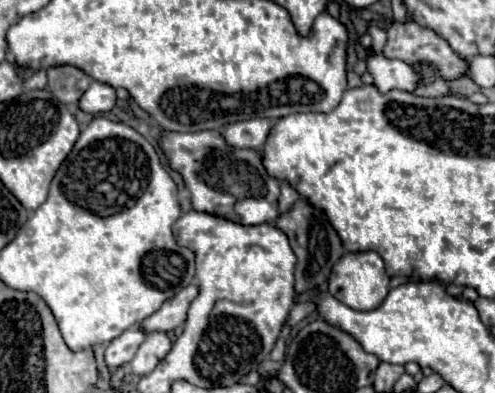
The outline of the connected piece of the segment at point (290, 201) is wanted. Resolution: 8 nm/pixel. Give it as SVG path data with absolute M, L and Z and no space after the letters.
M282 182L280 188L282 188L282 196L280 196L278 204L280 204L280 212L284 214L284 212L288 212L288 210L298 202L298 194L296 194L296 190L292 190L286 182Z

